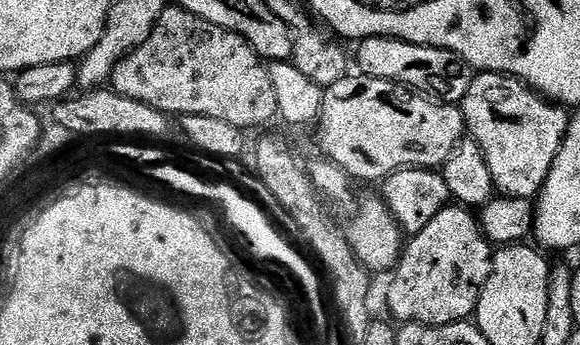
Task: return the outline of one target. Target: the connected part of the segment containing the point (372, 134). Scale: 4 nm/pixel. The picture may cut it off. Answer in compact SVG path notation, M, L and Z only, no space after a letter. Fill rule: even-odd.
M347 74L340 77L335 84L329 85L322 93L322 113L318 115L316 129L318 128L318 144L322 147L321 155L325 159L331 160L336 166L340 166L355 181L375 180L381 182L386 177L401 168L432 168L441 169L442 163L452 154L452 150L467 135L466 120L462 117L461 107L453 104L443 104L437 100L431 100L425 96L419 96L417 92L412 92L408 88L403 88L401 84L393 84L390 80L381 80L361 74Z

